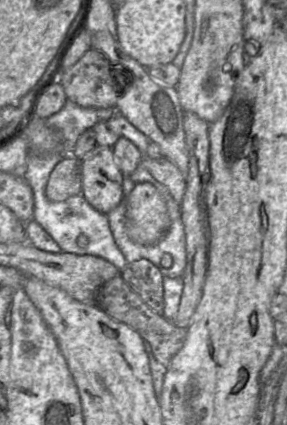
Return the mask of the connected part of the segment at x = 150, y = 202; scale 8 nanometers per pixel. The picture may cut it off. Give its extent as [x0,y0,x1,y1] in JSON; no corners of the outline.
[126,184,171,245]

